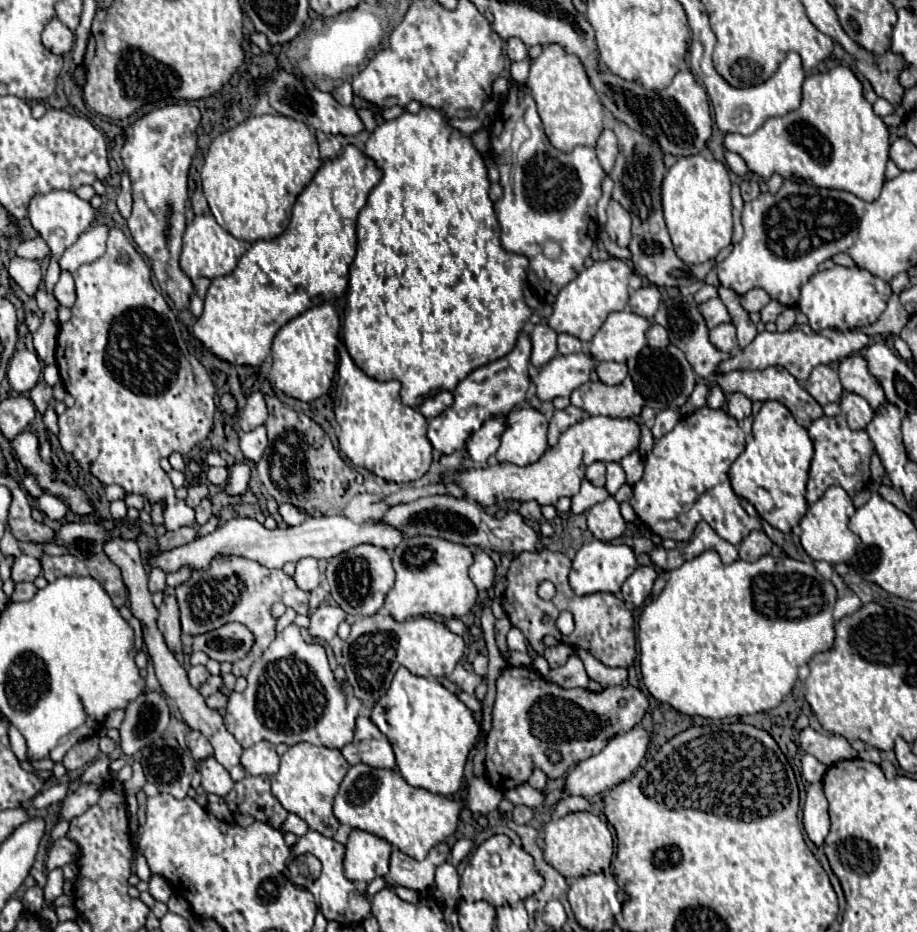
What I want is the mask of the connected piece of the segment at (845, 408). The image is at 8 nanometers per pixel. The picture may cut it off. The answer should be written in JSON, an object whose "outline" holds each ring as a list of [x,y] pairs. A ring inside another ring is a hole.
{"outline":[[[845,392],[839,406],[841,406],[841,412],[847,416],[851,430],[865,430],[867,424],[873,420],[871,406],[867,404],[865,398],[861,398],[857,394]]]}

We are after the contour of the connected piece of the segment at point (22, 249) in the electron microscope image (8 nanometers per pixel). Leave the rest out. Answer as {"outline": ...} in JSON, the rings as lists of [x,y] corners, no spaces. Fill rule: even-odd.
{"outline":[[[37,236],[35,240],[23,240],[17,248],[17,256],[32,260],[40,260],[49,254],[49,246],[45,244],[45,240],[41,236]]]}

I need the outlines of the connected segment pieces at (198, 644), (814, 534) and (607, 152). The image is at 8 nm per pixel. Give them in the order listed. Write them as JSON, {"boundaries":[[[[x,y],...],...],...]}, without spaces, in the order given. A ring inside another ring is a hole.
{"boundaries":[[[[237,622],[223,624],[217,630],[193,636],[193,650],[205,652],[217,662],[235,662],[253,646],[253,634]]],[[[831,486],[813,506],[809,506],[807,514],[801,520],[801,546],[813,560],[825,560],[829,564],[839,564],[839,562],[849,562],[849,558],[855,554],[859,546],[859,536],[853,534],[847,524],[849,518],[853,516],[855,506],[847,492],[841,486]]],[[[605,128],[605,130],[601,132],[601,136],[599,136],[599,140],[597,140],[595,152],[597,152],[597,158],[599,158],[599,162],[601,162],[603,172],[609,174],[609,172],[613,170],[613,166],[615,166],[617,154],[619,154],[617,136],[615,136],[615,132],[613,132],[611,128]]]]}

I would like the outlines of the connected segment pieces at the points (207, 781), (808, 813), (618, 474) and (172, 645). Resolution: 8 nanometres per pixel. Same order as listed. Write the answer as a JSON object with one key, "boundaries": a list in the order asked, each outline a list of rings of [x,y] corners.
{"boundaries":[[[[207,758],[207,762],[201,768],[201,784],[203,784],[205,792],[217,794],[223,798],[233,788],[235,782],[231,780],[229,772],[215,758]]],[[[815,782],[807,788],[807,798],[803,806],[803,826],[809,840],[815,846],[821,846],[829,832],[829,804],[823,794],[821,782]]],[[[609,462],[607,464],[607,484],[605,484],[607,492],[615,494],[623,484],[625,484],[625,472],[623,472],[621,464],[619,462]]],[[[165,596],[163,606],[159,608],[159,620],[157,626],[165,638],[165,644],[169,646],[171,652],[181,654],[181,624],[179,624],[179,606],[175,596]]]]}

